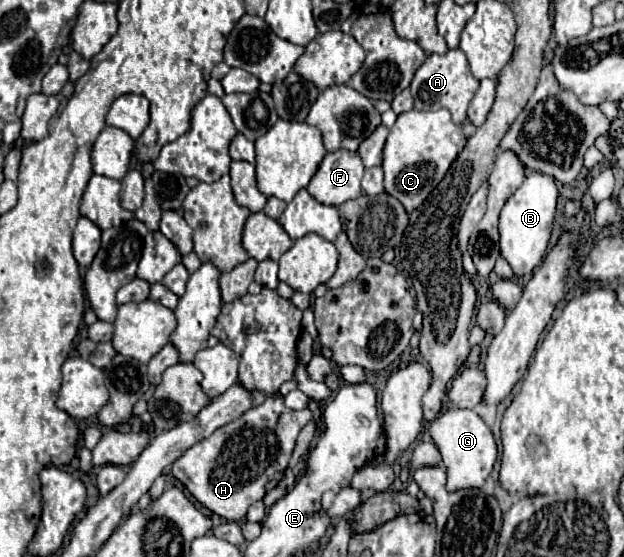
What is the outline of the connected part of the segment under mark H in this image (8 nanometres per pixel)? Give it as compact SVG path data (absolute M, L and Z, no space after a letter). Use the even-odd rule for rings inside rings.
M282 395L266 397L262 405L248 409L242 417L192 445L174 461L172 475L212 513L228 521L242 521L250 503L260 501L266 491L278 485L292 457L292 449L296 447L298 433L310 419L310 409L290 411L284 405ZM282 415L284 421L280 421Z

